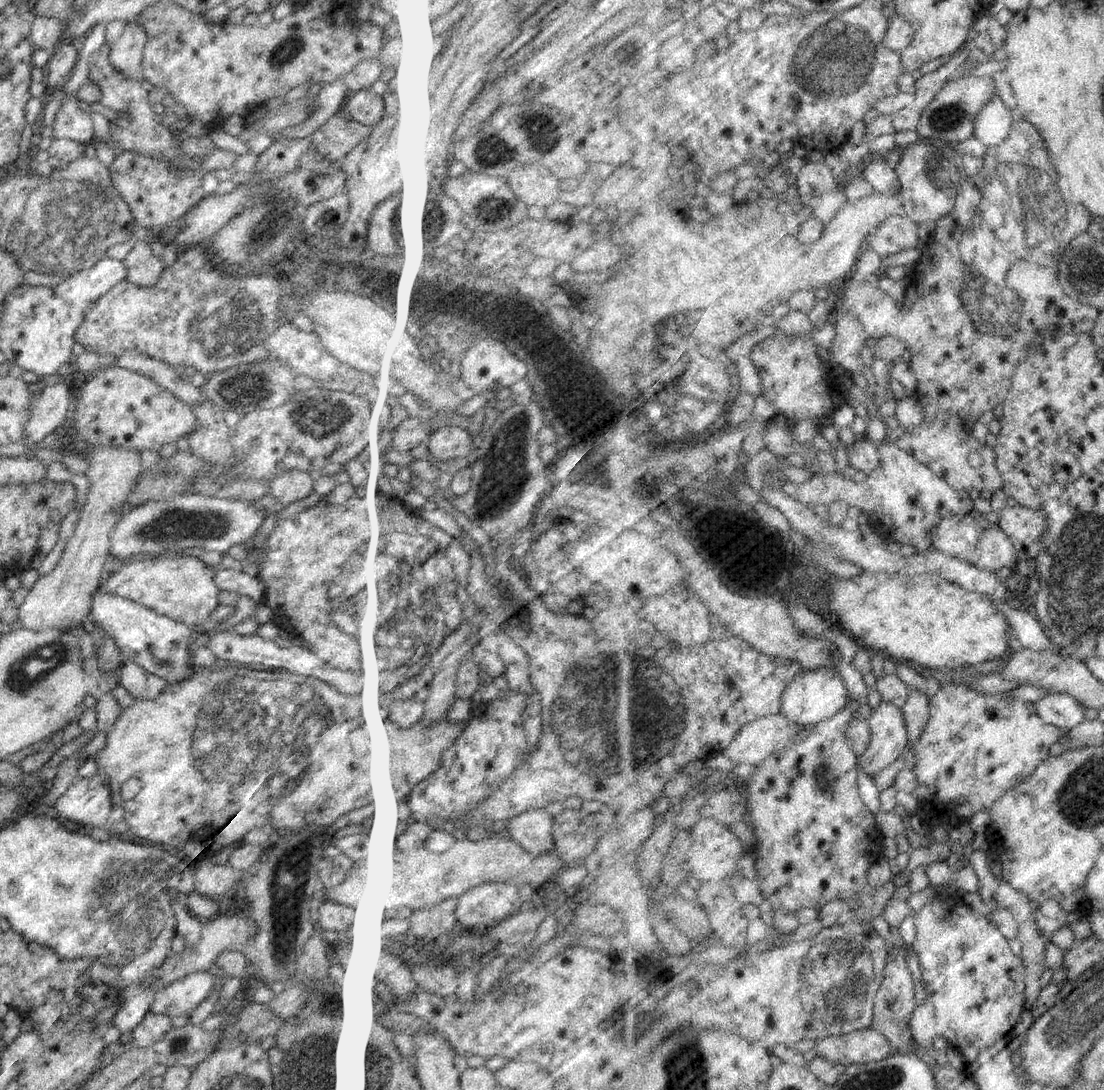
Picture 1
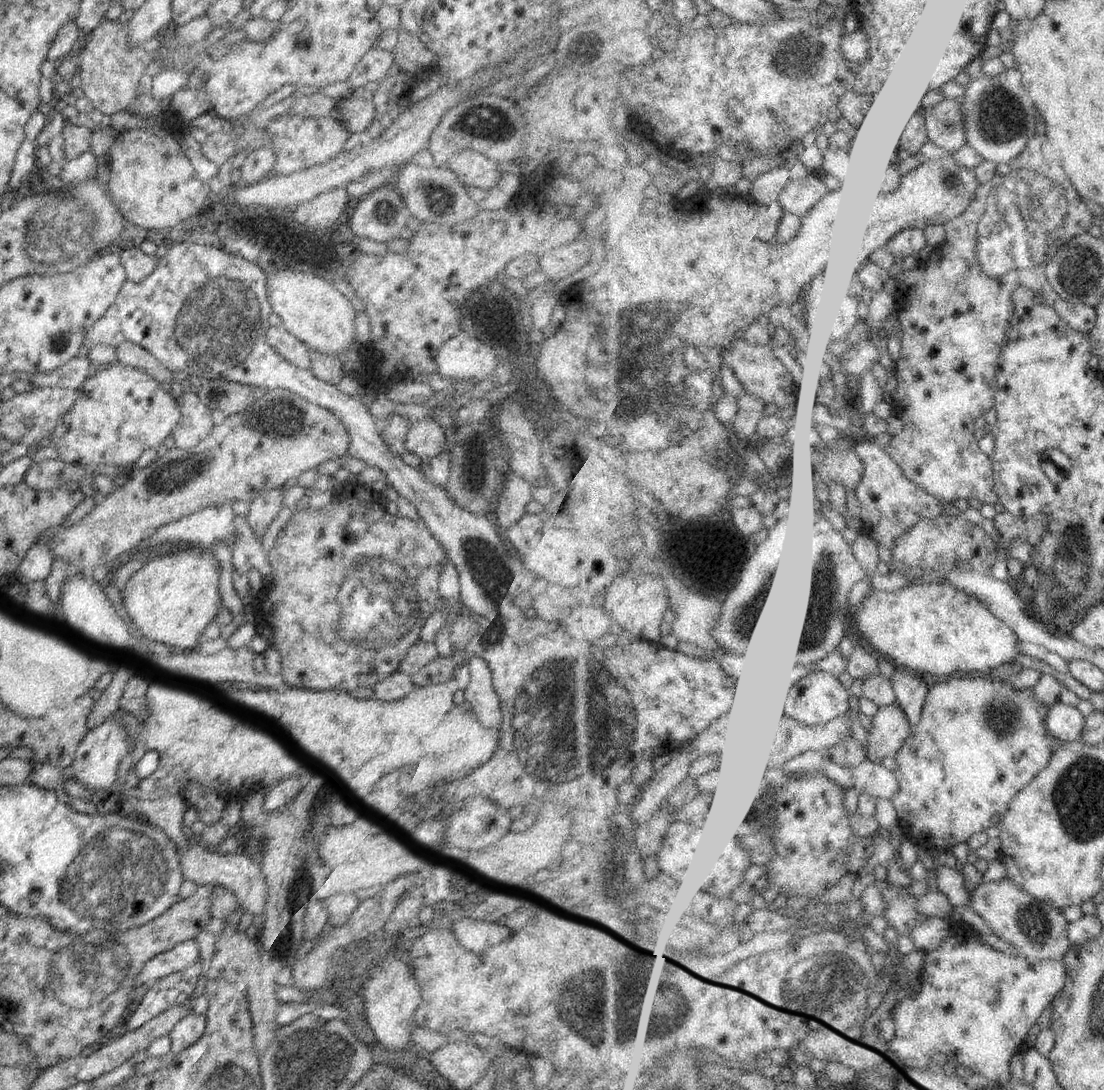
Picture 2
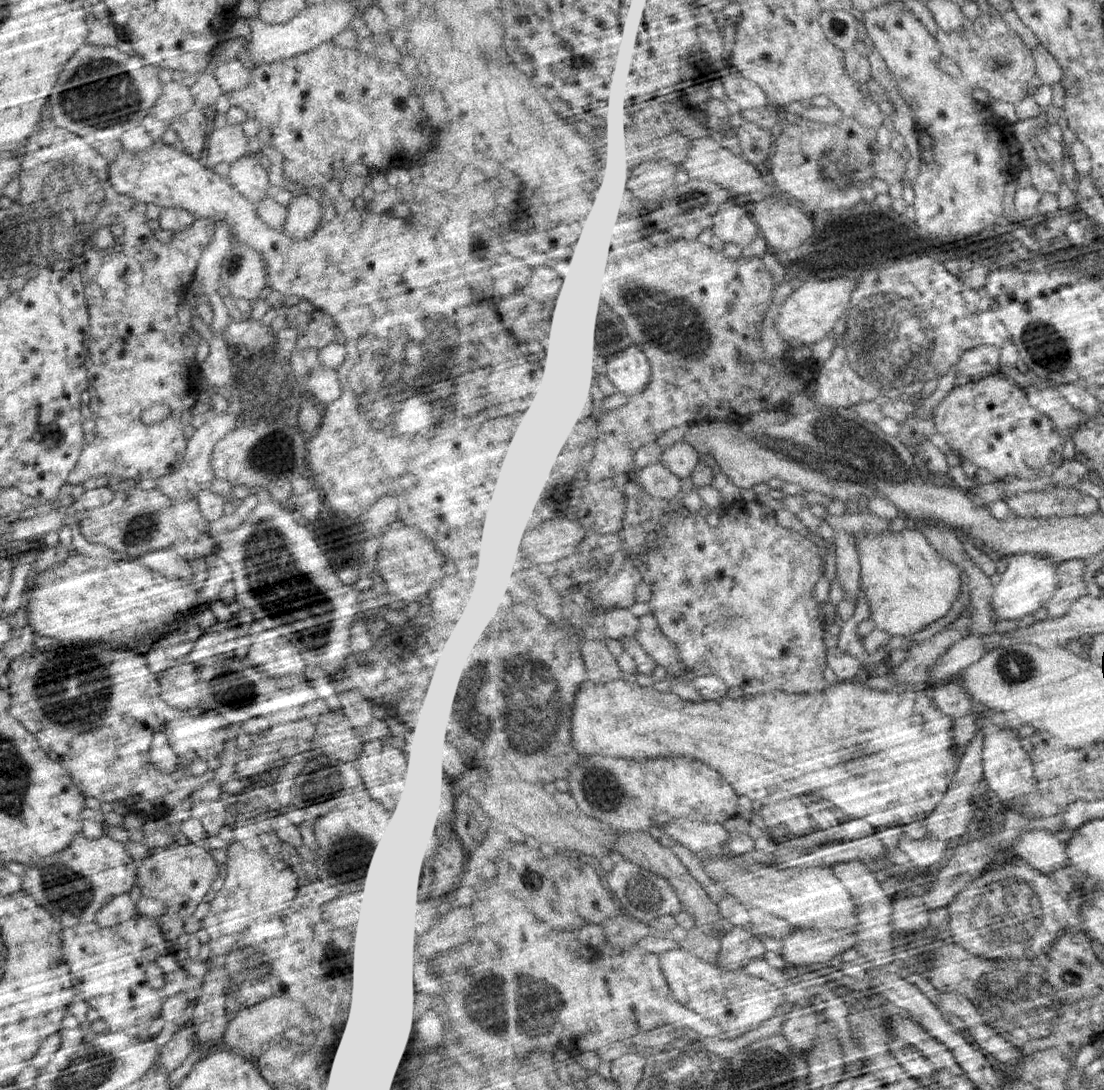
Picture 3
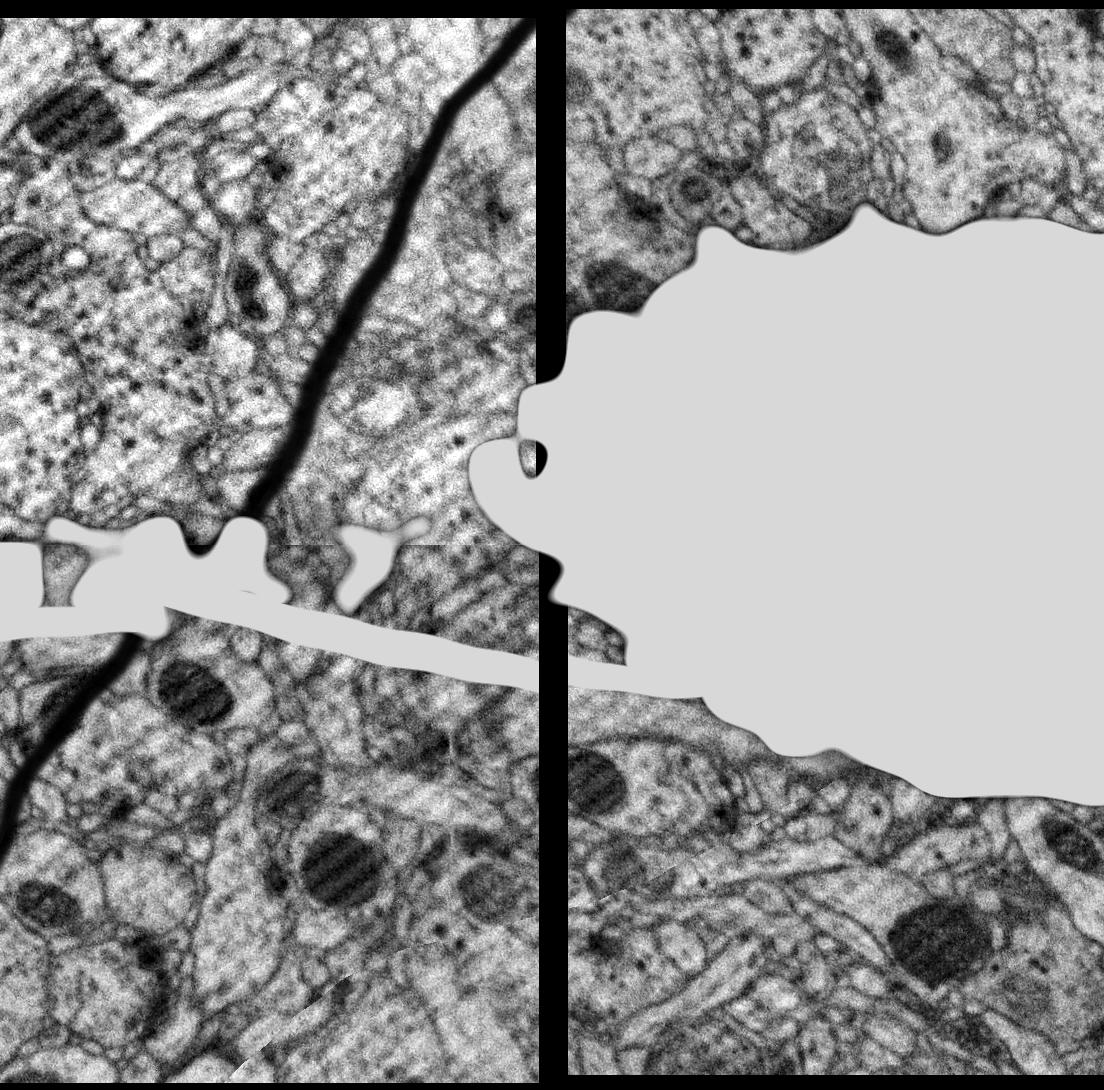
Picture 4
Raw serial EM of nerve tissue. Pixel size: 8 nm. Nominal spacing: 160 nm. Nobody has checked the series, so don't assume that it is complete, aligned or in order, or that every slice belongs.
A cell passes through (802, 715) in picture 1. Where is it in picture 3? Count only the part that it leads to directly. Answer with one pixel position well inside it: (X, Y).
(272, 655)

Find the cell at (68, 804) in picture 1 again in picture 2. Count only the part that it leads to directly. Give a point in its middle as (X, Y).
(95, 758)

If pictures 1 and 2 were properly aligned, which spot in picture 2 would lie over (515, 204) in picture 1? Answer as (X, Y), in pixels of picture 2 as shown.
(480, 201)

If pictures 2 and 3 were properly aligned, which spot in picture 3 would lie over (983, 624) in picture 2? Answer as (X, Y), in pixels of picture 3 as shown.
(93, 598)

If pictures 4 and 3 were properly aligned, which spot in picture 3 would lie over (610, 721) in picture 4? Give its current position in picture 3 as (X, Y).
(626, 724)

